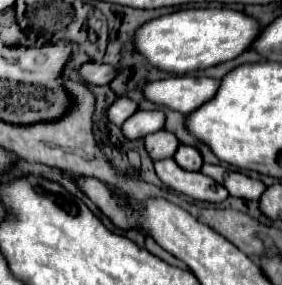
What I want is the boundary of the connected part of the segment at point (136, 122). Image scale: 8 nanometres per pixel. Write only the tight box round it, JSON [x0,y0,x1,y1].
[123,111,165,139]

